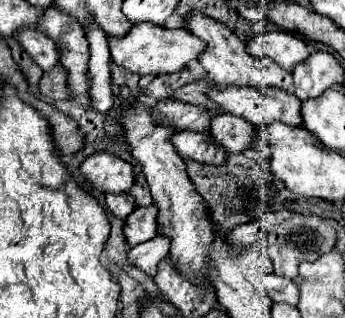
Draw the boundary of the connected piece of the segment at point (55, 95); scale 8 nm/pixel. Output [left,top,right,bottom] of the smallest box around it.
[40,67,68,99]

